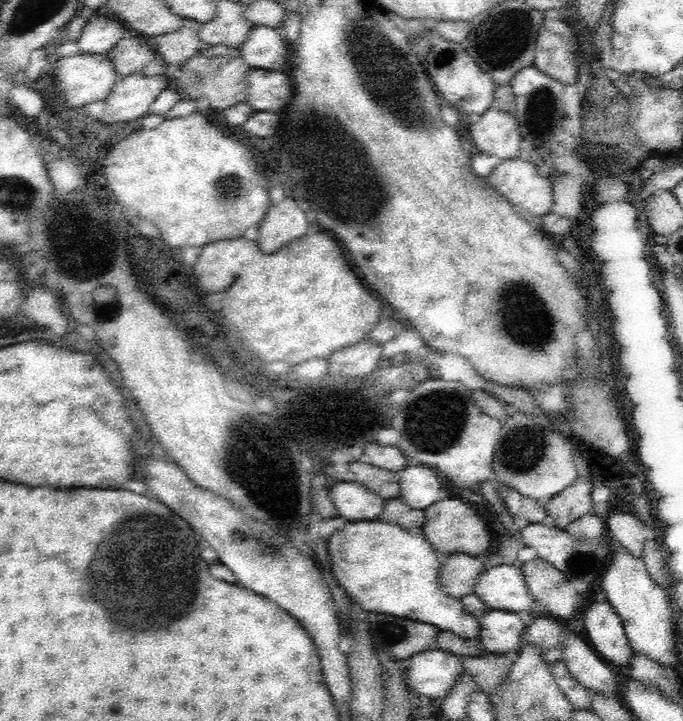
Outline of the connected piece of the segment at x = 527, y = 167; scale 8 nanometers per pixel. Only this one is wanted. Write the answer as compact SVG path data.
M524 158L504 160L496 168L496 172L490 174L488 182L524 216L542 216L544 218L554 208L554 180L540 176L538 166L534 162L524 162Z

